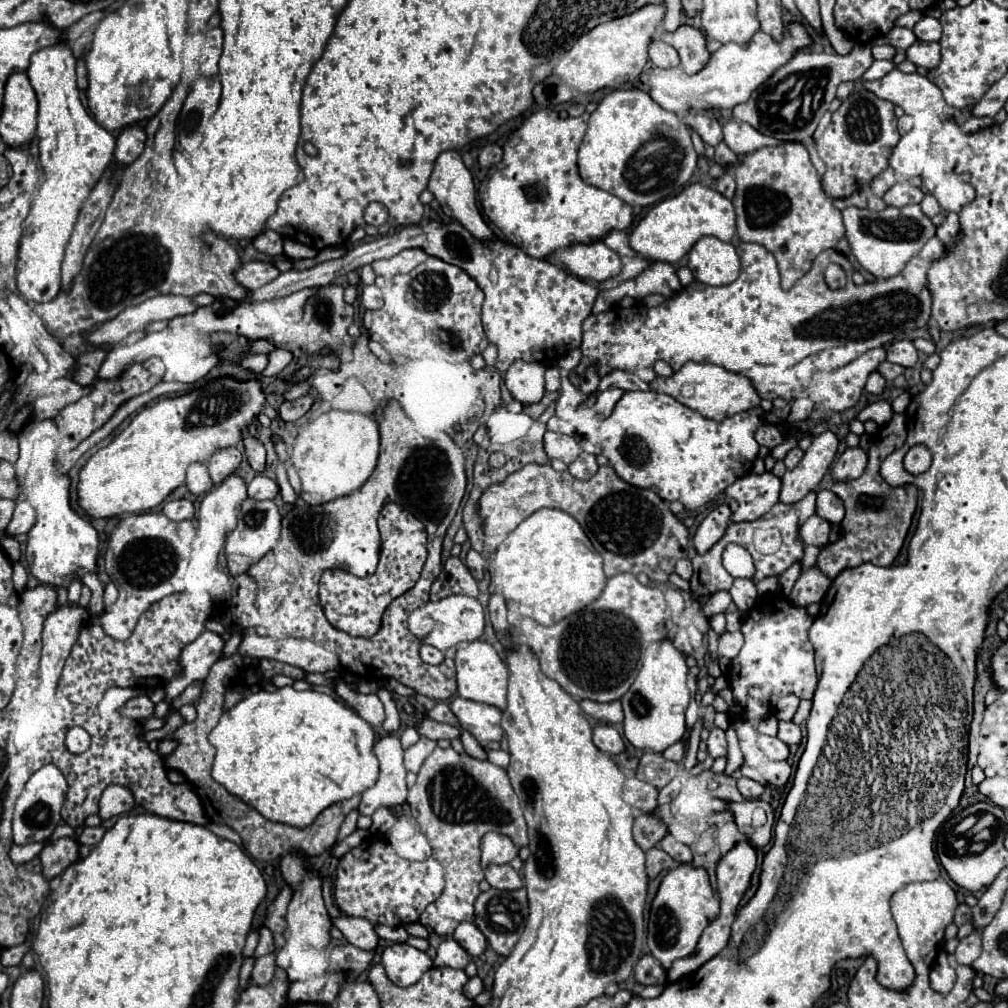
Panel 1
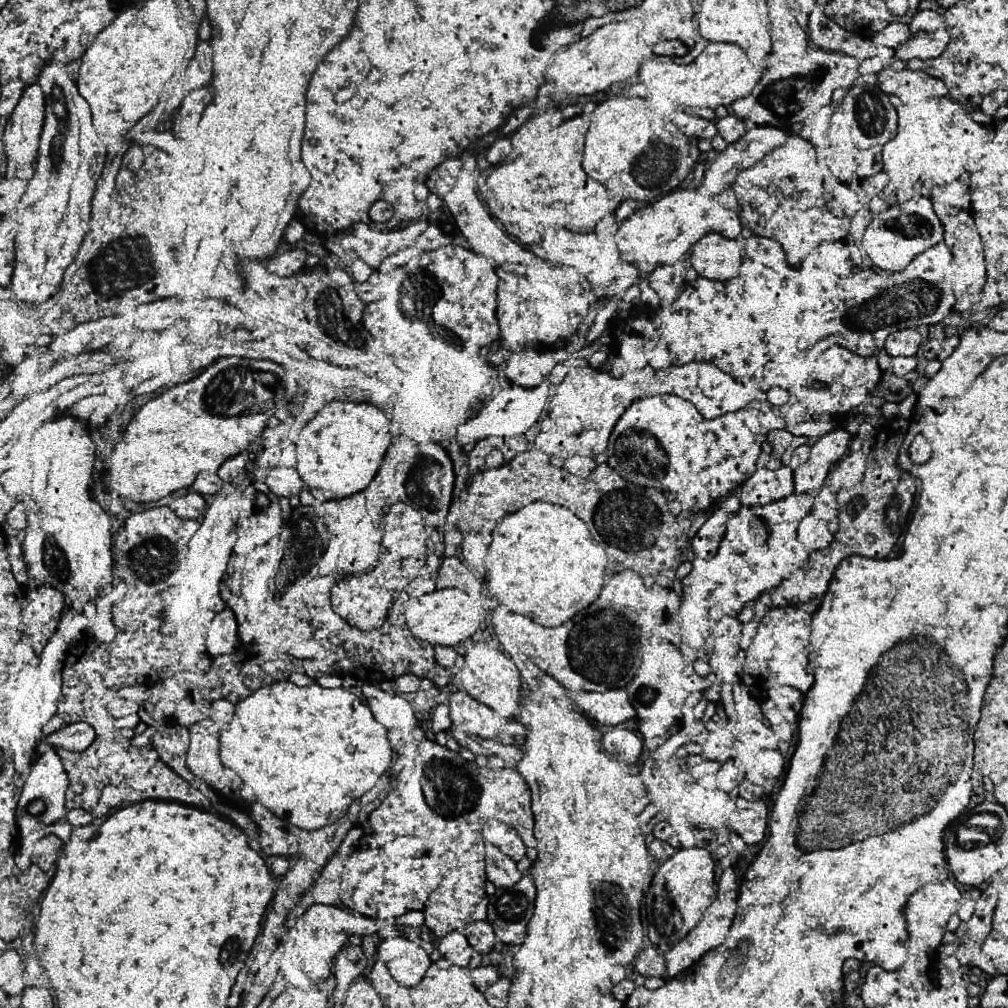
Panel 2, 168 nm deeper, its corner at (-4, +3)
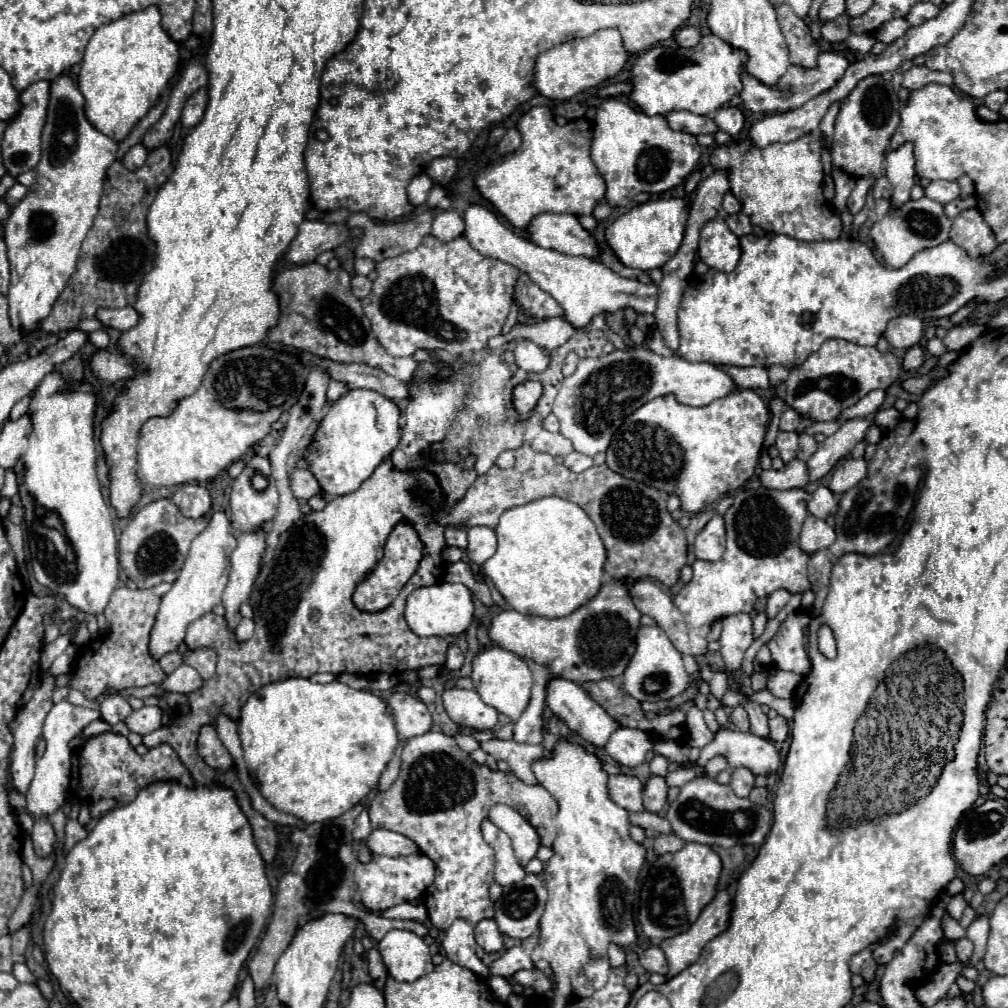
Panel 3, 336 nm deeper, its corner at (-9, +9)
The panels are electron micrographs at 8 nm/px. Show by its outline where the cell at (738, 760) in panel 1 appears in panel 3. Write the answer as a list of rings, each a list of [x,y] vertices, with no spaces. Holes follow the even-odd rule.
[[[736,768],[732,770],[730,788],[736,792],[736,796],[748,796],[754,788],[754,774],[748,768]]]

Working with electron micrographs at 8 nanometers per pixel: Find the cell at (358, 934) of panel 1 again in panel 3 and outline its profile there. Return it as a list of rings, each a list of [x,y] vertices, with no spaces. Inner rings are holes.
[[[370,948],[366,956],[368,956],[368,966],[370,966],[370,976],[374,980],[374,986],[378,990],[382,990],[384,988],[384,982],[386,982],[386,966],[380,960],[378,948]]]

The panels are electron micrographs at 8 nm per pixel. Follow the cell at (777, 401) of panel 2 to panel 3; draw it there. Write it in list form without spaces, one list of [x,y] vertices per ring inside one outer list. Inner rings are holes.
[[[772,366],[768,368],[768,376],[770,376],[770,384],[778,386],[788,378],[788,370],[784,366]]]

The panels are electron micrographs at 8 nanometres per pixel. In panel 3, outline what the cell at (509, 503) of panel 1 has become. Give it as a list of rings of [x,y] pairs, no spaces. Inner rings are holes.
[[[524,444],[516,450],[516,466],[514,468],[502,470],[498,466],[492,466],[486,474],[476,478],[476,482],[470,486],[466,496],[448,514],[436,514],[436,520],[440,520],[440,524],[444,524],[444,526],[446,524],[466,524],[466,526],[496,528],[498,518],[504,510],[520,506],[520,504],[528,504],[528,502],[544,498],[544,496],[566,498],[566,500],[578,504],[590,516],[590,520],[598,528],[600,538],[604,540],[604,544],[608,548],[608,560],[604,564],[604,570],[610,576],[614,576],[614,578],[624,578],[624,576],[656,578],[666,586],[674,586],[678,582],[680,568],[686,564],[686,534],[680,528],[680,524],[666,510],[666,496],[652,486],[646,486],[636,480],[620,476],[618,472],[610,470],[608,464],[592,466],[592,468],[576,474],[570,468],[566,468],[564,464],[556,462],[554,456],[544,454],[544,452],[534,452],[528,444]]]

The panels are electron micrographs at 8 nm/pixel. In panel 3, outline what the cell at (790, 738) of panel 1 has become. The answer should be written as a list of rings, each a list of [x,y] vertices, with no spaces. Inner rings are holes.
[[[776,716],[770,720],[770,740],[774,742],[784,742],[788,736],[790,728],[788,728],[788,720],[782,716]]]

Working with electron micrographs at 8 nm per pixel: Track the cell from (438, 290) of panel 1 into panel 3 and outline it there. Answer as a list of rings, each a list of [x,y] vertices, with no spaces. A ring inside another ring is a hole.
[[[426,236],[416,250],[378,262],[376,272],[378,278],[374,280],[372,292],[362,300],[362,306],[364,314],[372,322],[376,340],[392,356],[412,356],[420,348],[442,348],[452,356],[460,356],[464,352],[478,352],[486,348],[488,338],[502,332],[512,308],[512,286],[518,278],[516,268],[476,252],[464,236],[458,236],[452,242],[440,242],[434,236]]]

